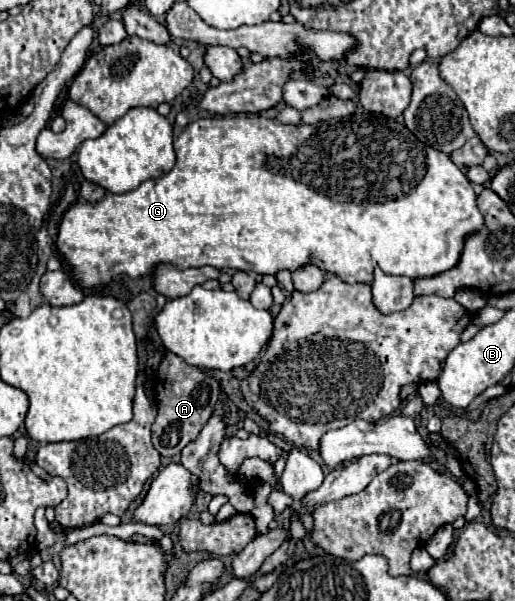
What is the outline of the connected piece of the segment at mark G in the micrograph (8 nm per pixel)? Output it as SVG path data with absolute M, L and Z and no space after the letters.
M356 112L350 120L326 120L316 122L314 126L286 126L278 120L268 120L258 114L232 114L232 116L212 116L200 118L188 124L182 134L174 140L176 150L176 166L158 180L146 180L136 190L124 194L106 194L106 198L92 206L92 204L74 204L64 214L60 222L60 232L56 240L58 252L64 256L64 262L74 270L76 280L82 288L96 288L108 284L118 274L128 274L132 278L140 278L152 272L152 268L160 262L170 262L184 268L200 268L200 266L214 266L218 270L232 268L242 272L254 272L260 276L272 274L276 276L280 270L298 270L306 264L316 264L320 270L330 272L344 282L366 282L374 280L374 268L382 268L386 274L392 276L408 276L408 278L432 278L434 274L442 274L452 270L462 256L462 246L470 234L476 234L484 226L484 218L476 206L476 194L466 178L466 174L450 160L448 154L438 152L426 144L422 144L410 130L406 130L402 120L386 118L382 114L370 112Z

